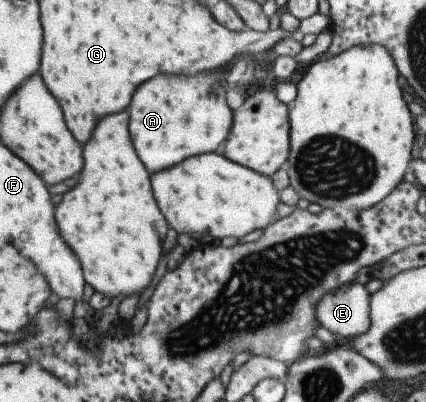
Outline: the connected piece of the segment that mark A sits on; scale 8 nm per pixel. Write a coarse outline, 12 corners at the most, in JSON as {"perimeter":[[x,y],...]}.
{"perimeter":[[212,73],[152,77],[128,105],[150,173],[216,151],[230,126]]}

